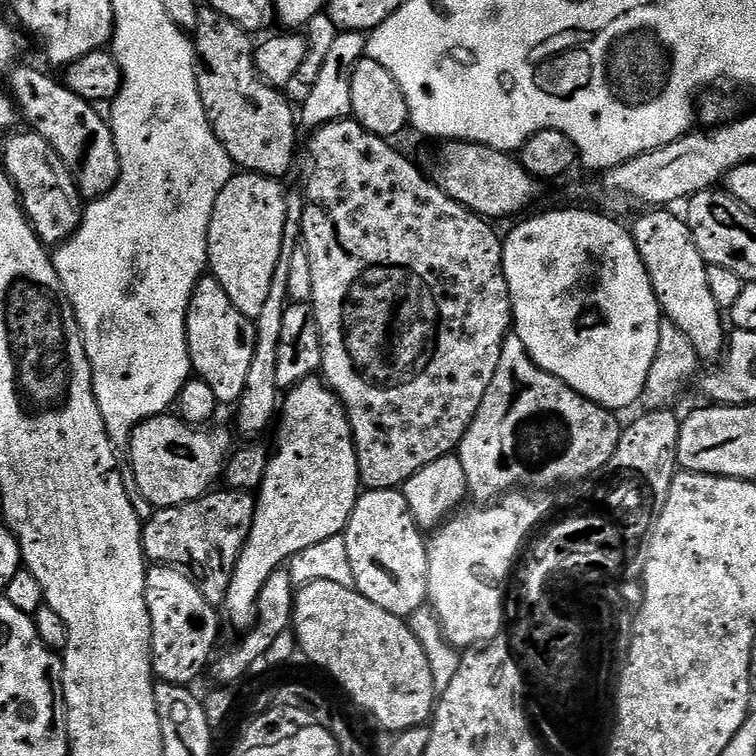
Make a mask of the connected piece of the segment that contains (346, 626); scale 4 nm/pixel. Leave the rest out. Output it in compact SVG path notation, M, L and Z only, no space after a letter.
M310 582L309 584L299 585L298 591L295 593L295 604L292 610L291 630L296 635L296 642L301 653L305 652L314 663L320 668L325 668L342 687L348 691L348 696L360 708L365 708L382 727L388 731L388 734L405 732L419 724L428 724L432 719L434 705L438 699L438 695L434 690L433 675L430 670L430 664L427 662L426 652L419 644L418 638L411 632L409 625L405 623L401 617L390 614L386 610L382 610L382 606L374 606L374 602L370 602L370 598L366 598L362 593L356 591L355 588L347 588L346 586L338 586L338 582Z

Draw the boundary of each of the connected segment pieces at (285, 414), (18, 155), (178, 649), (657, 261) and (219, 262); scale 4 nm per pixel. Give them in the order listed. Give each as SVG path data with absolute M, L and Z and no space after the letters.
M323 379L304 380L287 389L278 412L278 427L275 432L276 448L274 444L268 458L266 474L255 493L254 522L242 546L242 554L234 566L230 590L222 605L227 623L229 620L234 627L240 628L239 630L246 630L254 623L256 603L270 574L275 572L276 568L285 567L294 554L302 554L306 546L314 546L314 542L323 542L325 538L341 535L362 491L356 447L352 444L352 427L344 413L344 403Z
M31 130L17 131L3 141L2 148L2 166L8 171L8 177L16 187L24 214L35 230L36 237L45 246L64 244L78 230L86 207L86 201L80 195L80 188L66 162L58 158L58 150L54 150L54 146L46 142L46 138Z
M171 566L149 567L146 586L152 623L153 677L166 684L191 685L191 680L198 679L203 672L205 675L213 659L212 651L220 636L221 613L217 605L206 602L202 590L187 571Z
M672 210L645 212L648 213L630 224L630 231L638 246L638 254L650 274L661 313L672 320L674 326L690 338L690 342L694 342L694 350L701 361L715 361L726 347L726 320L718 302L714 302L714 297L710 295L710 282L706 279L708 265L704 263L702 254L698 254L698 246L694 246L687 219L680 217L679 220Z
M241 171L222 186L222 194L218 194L218 202L214 202L214 214L210 218L208 231L208 268L210 274L218 282L222 282L222 290L226 290L230 302L238 306L238 310L247 320L255 322L258 314L262 314L266 297L270 294L270 285L274 282L274 270L278 270L278 258L282 254L282 234L286 230L286 202L288 192L279 179L271 176L260 176L256 172Z

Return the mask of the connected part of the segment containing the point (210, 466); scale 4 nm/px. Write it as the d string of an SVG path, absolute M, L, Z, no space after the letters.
M165 414L163 416L155 416L149 420L143 420L142 423L137 428L135 428L134 431L132 431L132 440L128 444L126 455L128 455L129 462L132 463L132 476L130 472L131 483L134 485L134 488L134 483L136 483L137 490L140 491L150 503L152 503L151 507L153 509L182 506L183 504L188 504L191 502L191 500L197 500L199 496L207 496L210 489L213 487L213 485L215 485L212 483L214 483L215 480L219 481L221 479L222 469L226 463L225 453L220 453L219 446L216 445L206 433L204 433L204 430L201 430L199 427L187 424L186 421L180 419L179 415L176 414Z

